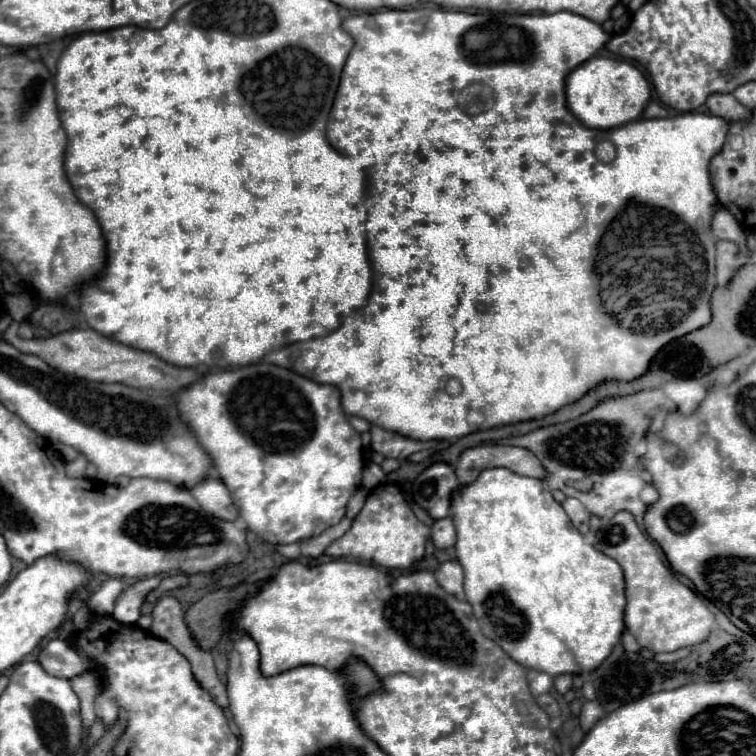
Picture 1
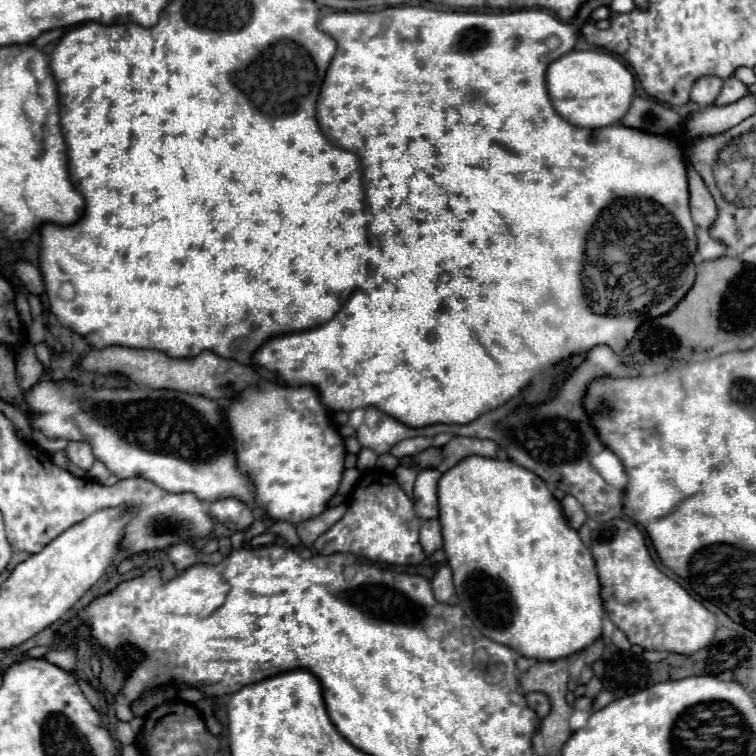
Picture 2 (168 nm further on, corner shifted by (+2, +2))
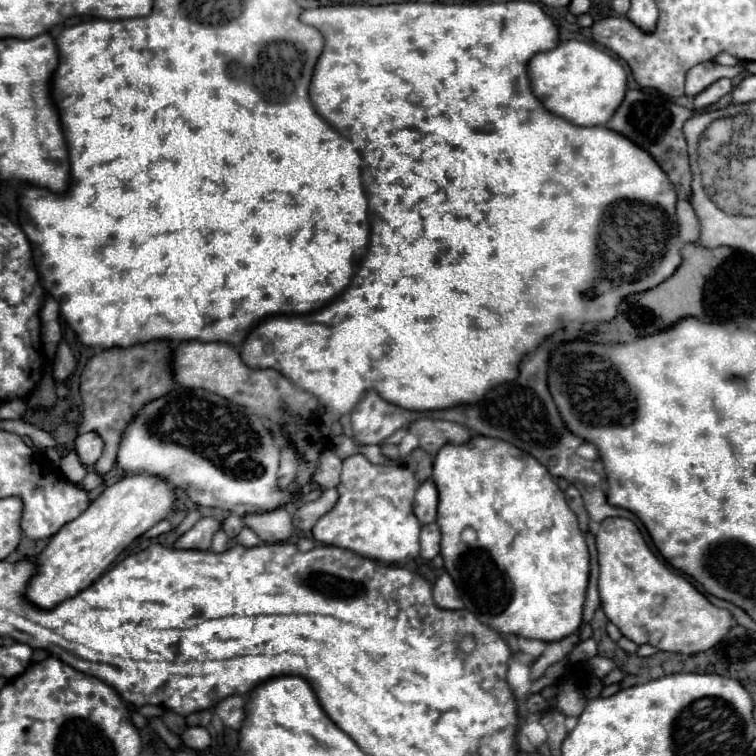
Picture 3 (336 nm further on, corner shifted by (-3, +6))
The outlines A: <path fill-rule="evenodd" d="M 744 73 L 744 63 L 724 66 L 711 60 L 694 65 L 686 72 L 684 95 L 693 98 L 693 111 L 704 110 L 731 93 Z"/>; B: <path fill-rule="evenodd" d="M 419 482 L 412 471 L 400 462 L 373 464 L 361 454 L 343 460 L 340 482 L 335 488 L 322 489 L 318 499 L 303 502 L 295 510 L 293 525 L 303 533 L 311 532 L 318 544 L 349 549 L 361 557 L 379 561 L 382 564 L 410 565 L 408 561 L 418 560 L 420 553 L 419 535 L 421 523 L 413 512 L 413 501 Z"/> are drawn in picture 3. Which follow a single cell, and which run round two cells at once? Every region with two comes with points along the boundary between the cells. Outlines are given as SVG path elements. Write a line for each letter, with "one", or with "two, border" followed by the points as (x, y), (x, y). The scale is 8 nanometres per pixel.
A: two, border (735, 81), (727, 77), (718, 78), (703, 88), (693, 98)
B: two, border (335, 487), (338, 495), (337, 499), (313, 525), (310, 529), (311, 531)

